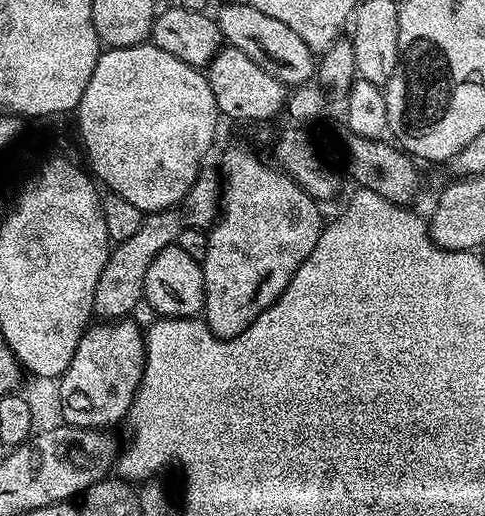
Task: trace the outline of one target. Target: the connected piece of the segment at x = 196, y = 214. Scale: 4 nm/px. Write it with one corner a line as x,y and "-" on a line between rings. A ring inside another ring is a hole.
210,167
204,168
190,191
176,205
146,214
141,227
137,227
134,235
130,239
118,242
112,248
111,254
107,256
105,271
101,271
101,279
97,279
94,311
96,318
104,322
130,318
139,301
141,305
144,300
145,275
149,271
149,263
153,263
155,256
165,247
176,244
181,231
207,231
218,221
221,212
221,177
218,172
216,173

